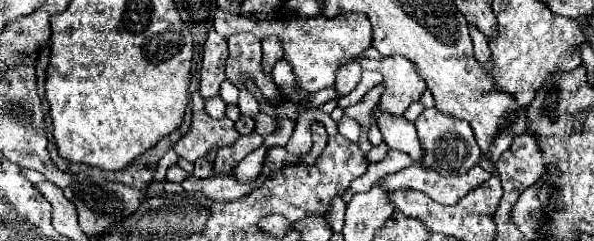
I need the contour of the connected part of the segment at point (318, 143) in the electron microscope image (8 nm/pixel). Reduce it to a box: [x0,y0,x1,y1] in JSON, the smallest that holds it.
[301,123,327,165]

